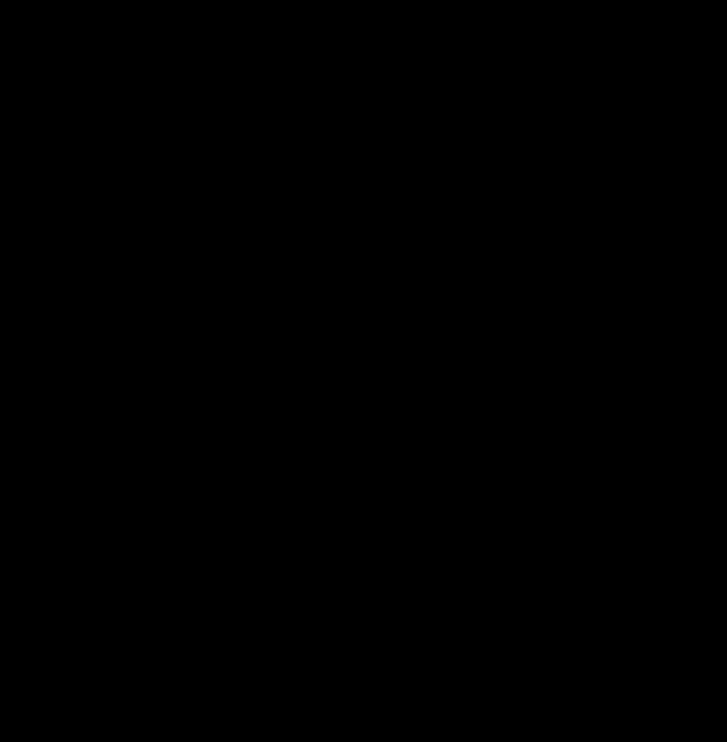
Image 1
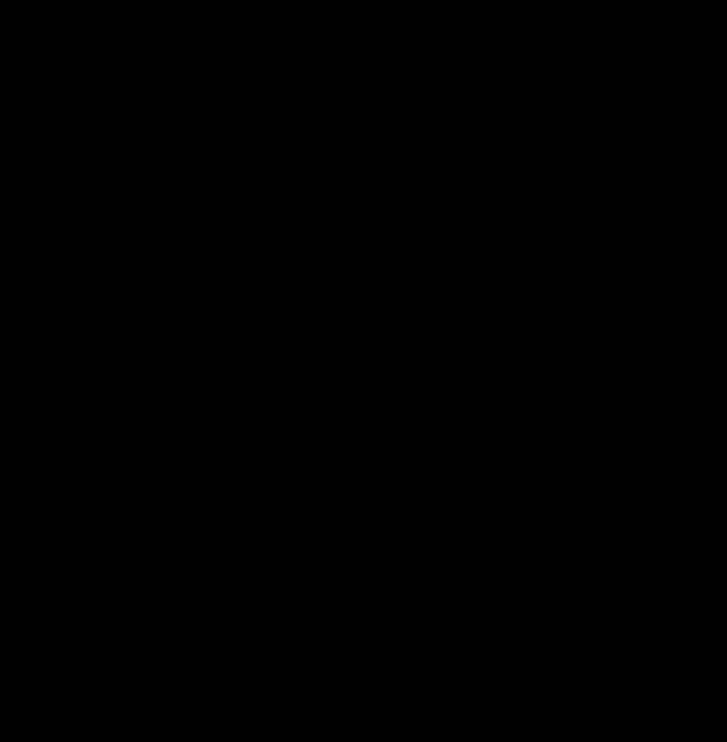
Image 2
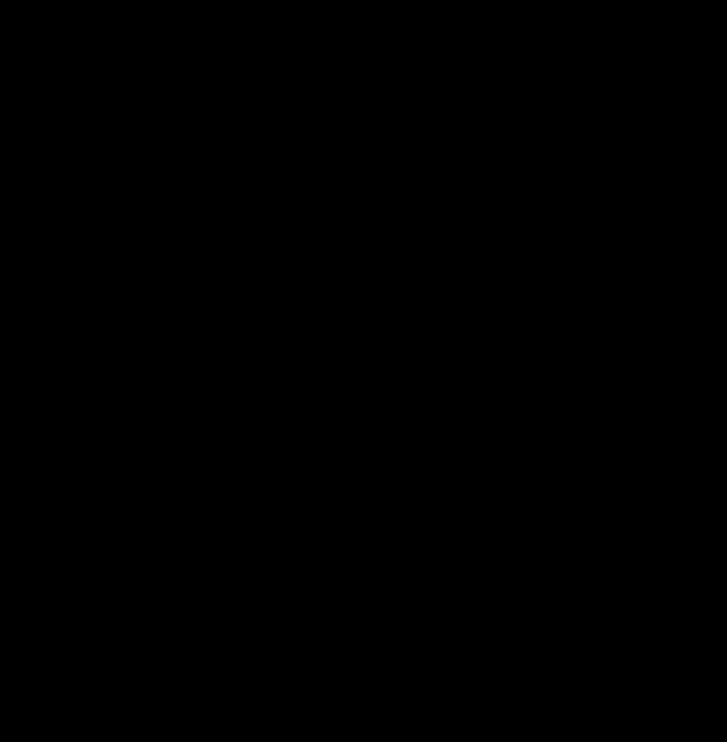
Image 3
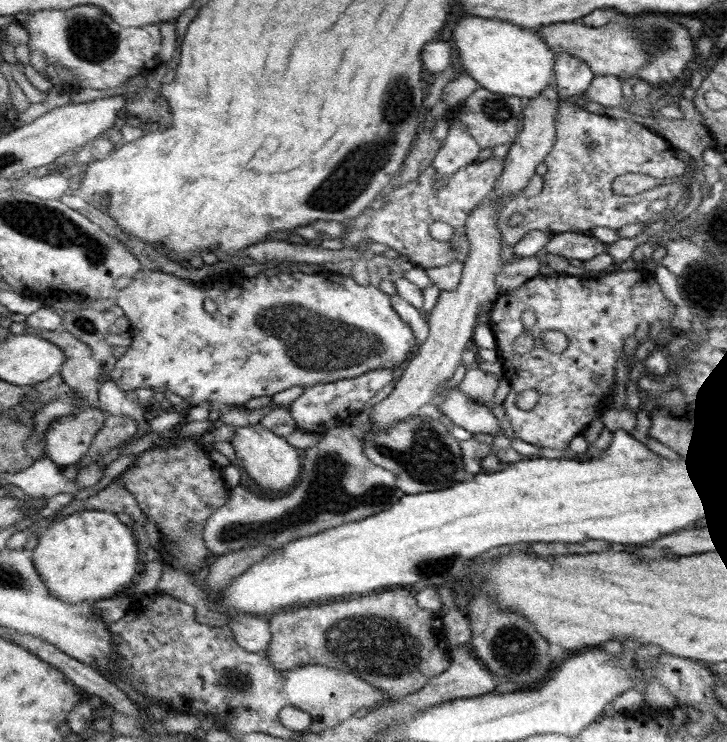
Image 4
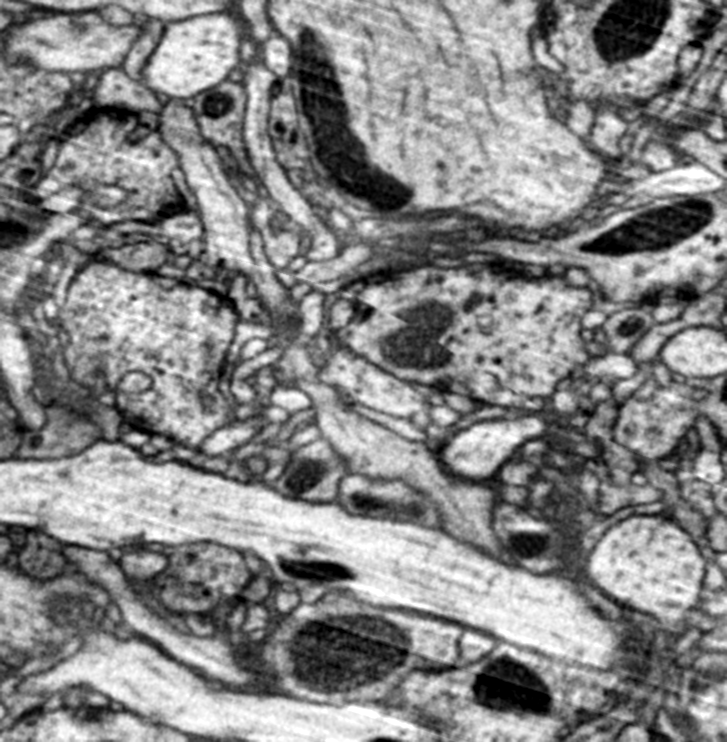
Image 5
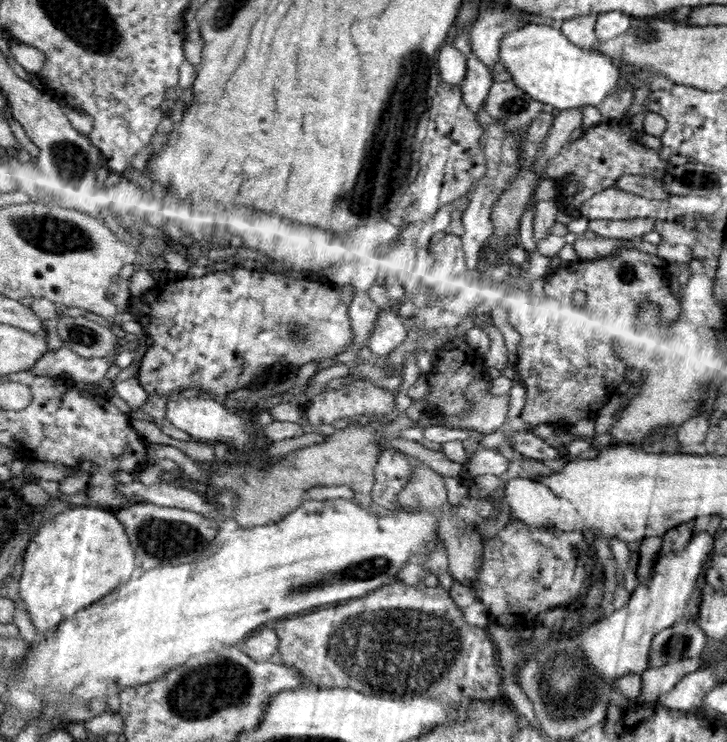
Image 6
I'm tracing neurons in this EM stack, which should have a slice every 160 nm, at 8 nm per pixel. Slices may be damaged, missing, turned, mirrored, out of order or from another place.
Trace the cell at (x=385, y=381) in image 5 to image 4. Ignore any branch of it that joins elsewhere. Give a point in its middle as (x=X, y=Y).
(x=321, y=407)

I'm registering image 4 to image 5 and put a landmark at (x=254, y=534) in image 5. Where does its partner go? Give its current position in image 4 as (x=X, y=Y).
(x=482, y=530)

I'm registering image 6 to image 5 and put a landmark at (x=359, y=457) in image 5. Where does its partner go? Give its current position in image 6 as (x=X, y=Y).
(x=369, y=451)

